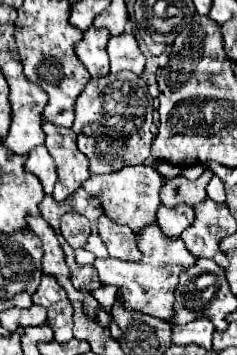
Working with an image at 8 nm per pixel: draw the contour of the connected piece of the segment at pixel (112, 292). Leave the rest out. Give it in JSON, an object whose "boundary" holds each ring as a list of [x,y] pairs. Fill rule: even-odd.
{"boundary":[[[100,286],[98,290],[94,290],[94,296],[98,298],[100,306],[110,312],[110,306],[114,304],[114,296],[116,296],[116,286]]]}

